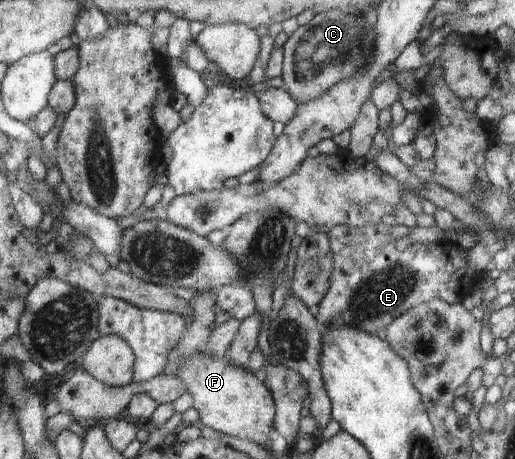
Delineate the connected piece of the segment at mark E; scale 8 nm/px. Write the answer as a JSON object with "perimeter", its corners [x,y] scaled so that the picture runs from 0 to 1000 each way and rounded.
{"perimeter":[[[732,486],[718,495],[689,497],[662,490],[645,497],[635,514],[649,538],[649,584],[639,634],[617,662],[617,686],[612,695],[625,715],[645,704],[672,704],[685,715],[699,715],[715,725],[730,725],[740,712],[755,712],[771,693],[812,662],[854,649],[874,664],[895,662],[918,634],[930,606],[944,593],[928,593],[909,575],[909,549],[878,527],[849,532],[804,532],[777,547],[767,529],[773,519],[788,516],[798,505],[788,492],[753,492]]]}

